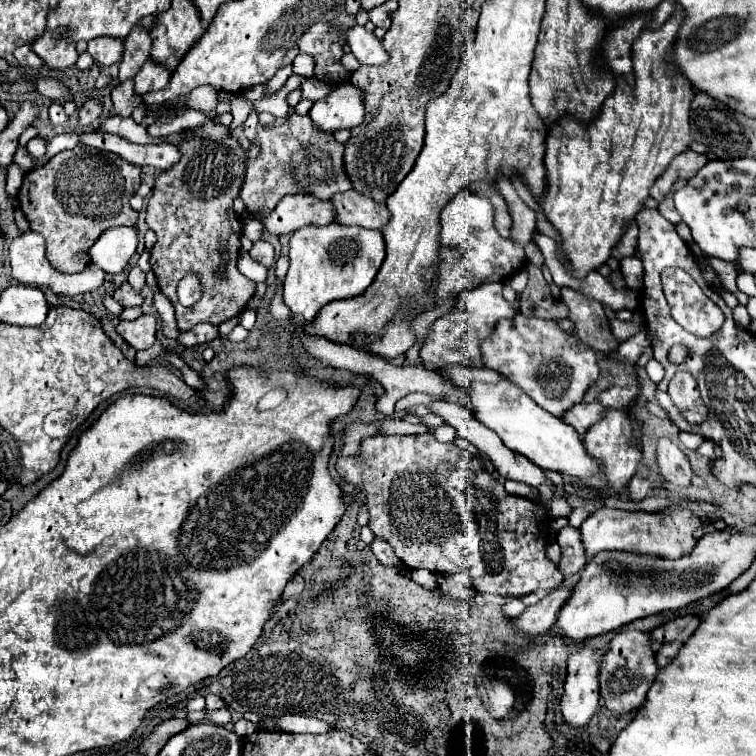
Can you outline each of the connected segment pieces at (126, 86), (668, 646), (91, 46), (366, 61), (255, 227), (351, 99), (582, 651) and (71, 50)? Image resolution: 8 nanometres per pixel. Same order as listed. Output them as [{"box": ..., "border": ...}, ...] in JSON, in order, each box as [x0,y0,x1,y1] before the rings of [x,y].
[{"box":[112,81,143,117],"border":[[[124,81],[112,89],[112,102],[115,113],[123,117],[131,117],[138,103],[143,103],[142,98],[136,95],[132,81]]]},{"box":[658,641,682,667],"border":[[[670,641],[670,643],[664,643],[660,649],[658,649],[658,667],[666,667],[680,651],[682,643],[680,641]]]},{"box":[88,37,122,65],"border":[[[98,37],[88,41],[88,53],[94,61],[102,65],[112,65],[122,57],[122,41],[114,41],[112,37]]]},{"box":[340,25,388,65],"border":[[[354,25],[350,29],[340,29],[340,35],[362,65],[380,65],[388,61],[388,53],[382,49],[382,43],[364,27]]]},{"box":[241,218,263,242],"border":[[[241,218],[243,224],[243,235],[248,237],[251,241],[256,242],[261,239],[263,235],[262,223],[258,219]]]},{"box":[308,81,366,131],"border":[[[344,81],[338,85],[332,85],[330,93],[316,101],[314,107],[308,113],[324,131],[338,131],[342,127],[356,127],[366,117],[366,103],[364,103],[364,91],[356,87],[352,81]]]},{"box":[560,645,602,727],"border":[[[582,645],[568,657],[568,675],[560,709],[566,723],[572,727],[586,727],[596,713],[600,701],[600,665],[602,653],[598,647]]]},{"box":[32,33,78,69],"border":[[[44,33],[42,37],[38,37],[32,45],[34,53],[52,69],[66,69],[72,67],[78,59],[76,47],[74,43],[66,43],[66,41],[54,41],[54,35]]]}]

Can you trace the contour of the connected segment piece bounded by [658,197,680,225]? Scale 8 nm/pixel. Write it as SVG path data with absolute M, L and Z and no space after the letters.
M666 197L666 201L662 201L660 205L658 205L658 209L660 209L660 213L670 221L670 223L678 223L680 221L680 217L678 217L678 213L676 213L676 209L674 209L674 205L672 205L672 197Z

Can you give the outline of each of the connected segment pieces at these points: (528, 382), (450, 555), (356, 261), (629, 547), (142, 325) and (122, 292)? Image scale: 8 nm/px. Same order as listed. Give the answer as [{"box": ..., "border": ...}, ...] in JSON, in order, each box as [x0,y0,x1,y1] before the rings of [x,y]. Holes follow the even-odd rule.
[{"box":[482,313,600,417],"border":[[[522,313],[510,321],[498,323],[494,337],[482,345],[482,361],[486,361],[488,369],[506,375],[542,409],[556,417],[562,417],[570,405],[578,403],[590,383],[600,377],[596,353],[590,353],[586,345],[578,345],[578,341],[574,341],[574,337],[562,331],[554,321],[524,317]]]},{"box":[336,433,564,597],"border":[[[432,433],[366,437],[360,443],[358,455],[336,461],[336,473],[366,495],[370,513],[368,527],[376,537],[386,539],[398,559],[410,569],[434,569],[434,573],[462,571],[472,579],[478,593],[496,593],[502,597],[524,597],[538,589],[552,591],[564,581],[564,577],[560,579],[560,569],[546,557],[548,519],[540,505],[522,497],[506,499],[504,485],[484,469],[482,461],[454,443],[440,443]],[[458,477],[462,477],[466,485],[462,485]],[[490,487],[494,493],[484,493]]]},{"box":[284,223,384,323],"border":[[[330,223],[324,227],[306,227],[292,233],[290,267],[284,281],[284,301],[292,313],[312,323],[320,309],[334,299],[352,299],[362,295],[374,281],[382,259],[384,239],[376,229],[348,227]]]},{"box":[580,509,700,559],"border":[[[596,509],[580,527],[582,543],[588,559],[594,559],[602,551],[626,551],[636,555],[652,555],[652,557],[668,557],[676,559],[680,553],[688,553],[690,547],[696,545],[694,531],[700,525],[696,513],[682,511],[662,511],[662,513],[646,513],[646,511],[622,511],[622,509]]]},{"box":[116,315,156,349],"border":[[[142,315],[134,321],[120,321],[116,325],[116,331],[134,349],[148,349],[156,341],[156,317]]]},{"box":[114,283,144,307],"border":[[[122,283],[120,287],[116,287],[114,299],[122,307],[136,307],[136,305],[142,305],[142,301],[144,301],[144,297],[140,297],[140,293],[130,287],[130,283]]]}]

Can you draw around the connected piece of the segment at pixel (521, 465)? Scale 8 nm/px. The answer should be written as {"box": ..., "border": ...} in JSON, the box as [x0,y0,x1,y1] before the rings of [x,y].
{"box":[426,401,548,487],"border":[[[432,401],[432,403],[426,405],[426,407],[428,407],[434,415],[440,415],[446,425],[454,427],[460,437],[464,437],[464,439],[468,439],[470,443],[474,443],[476,449],[492,461],[492,465],[494,465],[494,469],[500,473],[500,477],[512,479],[512,481],[518,481],[518,483],[526,483],[526,485],[530,485],[530,487],[542,487],[542,485],[546,485],[546,481],[548,481],[548,479],[546,479],[546,473],[544,473],[542,469],[538,469],[538,465],[526,461],[526,457],[522,457],[520,453],[514,453],[512,449],[508,449],[508,447],[504,445],[504,441],[502,441],[492,429],[488,429],[484,423],[480,423],[480,421],[472,415],[472,411],[470,411],[468,407],[462,409],[462,405],[454,405],[454,403],[448,403],[448,401]]]}

